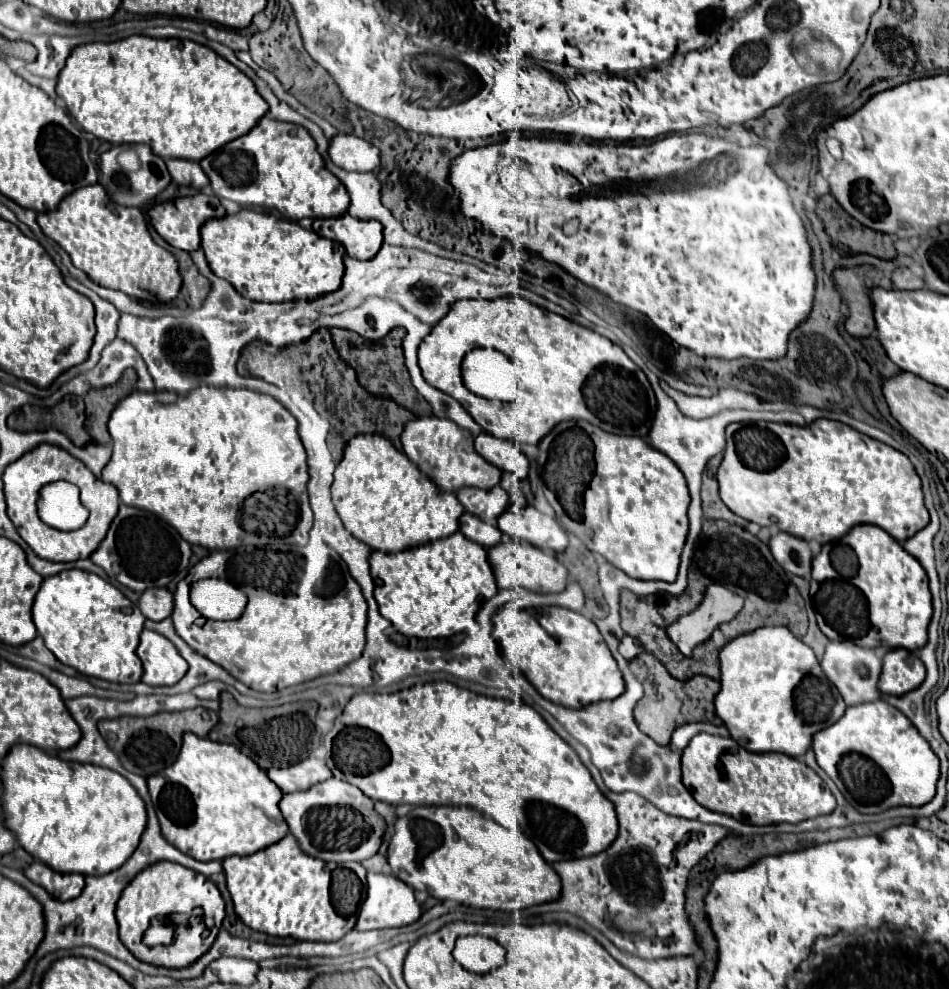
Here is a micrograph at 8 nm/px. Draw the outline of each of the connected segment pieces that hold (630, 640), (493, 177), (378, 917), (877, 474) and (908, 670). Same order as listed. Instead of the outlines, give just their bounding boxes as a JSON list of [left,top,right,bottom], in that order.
[[619,636,643,660],[449,132,817,360],[357,874,421,930],[717,418,929,542],[879,648,925,696]]

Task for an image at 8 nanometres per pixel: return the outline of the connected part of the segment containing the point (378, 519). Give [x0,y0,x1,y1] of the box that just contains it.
[331,436,465,552]

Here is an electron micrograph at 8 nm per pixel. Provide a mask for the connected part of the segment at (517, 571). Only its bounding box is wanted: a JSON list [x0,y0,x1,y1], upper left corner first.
[487,540,567,594]

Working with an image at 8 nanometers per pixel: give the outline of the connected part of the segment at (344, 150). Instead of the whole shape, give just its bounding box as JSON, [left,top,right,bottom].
[329,134,379,172]

